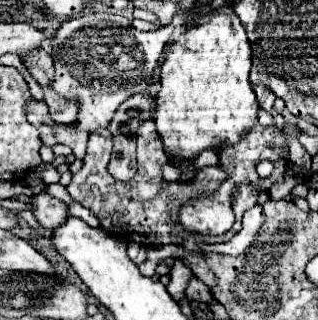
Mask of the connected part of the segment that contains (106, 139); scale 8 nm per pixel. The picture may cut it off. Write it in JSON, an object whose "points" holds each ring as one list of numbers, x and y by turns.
{"points":[[144,121,138,129,138,173,134,179,120,183,110,177,106,171,108,159,112,151,112,137,108,129,98,129,88,139,88,151,84,157,82,169,72,175,70,185,66,187,70,197,78,201,82,207,90,209,102,223,102,229,122,237,124,241,136,241,144,247,150,245,168,245,178,241,180,235,186,233,182,225,178,225,178,211,190,199,196,199,206,193,214,193,222,181,226,181,226,173,218,167,204,167,198,171,192,183,166,183,162,179,162,165,168,163,168,155,164,153,160,135,154,127,154,121]]}

